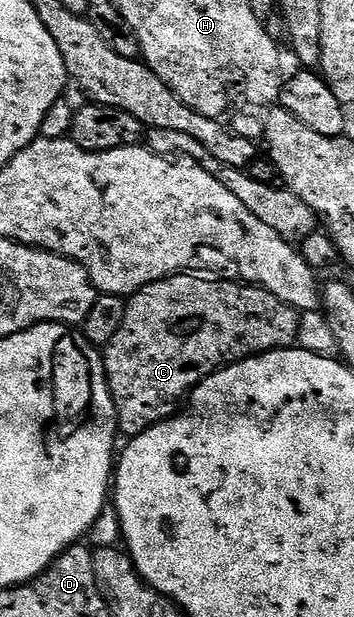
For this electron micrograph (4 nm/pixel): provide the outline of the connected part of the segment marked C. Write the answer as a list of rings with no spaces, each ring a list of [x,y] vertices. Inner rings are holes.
[[[185,272],[172,277],[165,277],[163,281],[157,281],[151,285],[145,285],[142,289],[138,289],[126,302],[124,324],[121,325],[120,331],[116,331],[116,335],[112,335],[110,342],[104,346],[106,377],[110,381],[110,390],[114,392],[114,406],[118,412],[119,434],[126,439],[138,437],[144,431],[152,428],[153,425],[159,425],[162,421],[168,420],[168,418],[179,412],[180,406],[193,393],[196,386],[206,377],[213,375],[217,369],[221,369],[223,365],[230,365],[233,361],[243,361],[246,357],[256,357],[260,353],[270,353],[274,349],[291,348],[298,340],[299,322],[299,310],[293,309],[292,306],[284,303],[279,297],[268,292],[268,290],[249,283],[211,279],[206,275],[191,275],[189,272]]]

